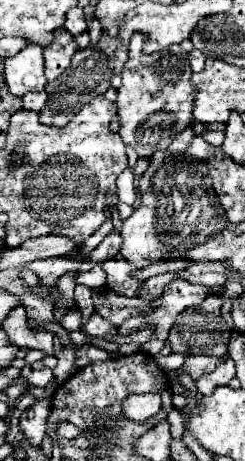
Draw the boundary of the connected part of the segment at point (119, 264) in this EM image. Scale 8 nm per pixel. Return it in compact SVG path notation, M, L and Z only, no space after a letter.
M120 253L113 259L105 261L102 268L107 274L107 287L111 291L125 297L137 297L141 281L129 277L129 273L135 271L135 268L126 263Z

